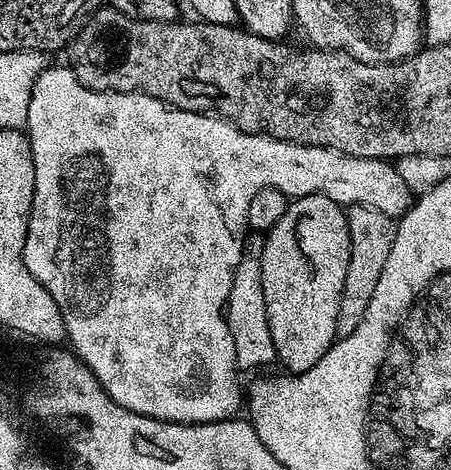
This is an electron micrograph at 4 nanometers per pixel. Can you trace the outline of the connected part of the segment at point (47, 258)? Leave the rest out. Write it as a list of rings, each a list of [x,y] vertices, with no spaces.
[[[46,65],[45,71],[35,80],[35,88],[31,92],[31,108],[27,112],[27,137],[31,144],[31,152],[35,160],[35,192],[33,193],[33,207],[29,213],[29,227],[27,228],[27,240],[23,244],[23,264],[27,264],[27,272],[31,272],[31,276],[35,276],[35,280],[39,280],[39,284],[43,284],[43,288],[47,288],[47,292],[51,292],[51,296],[55,300],[55,304],[59,304],[59,312],[63,316],[63,324],[67,335],[68,345],[73,345],[76,357],[89,367],[89,371],[101,381],[101,386],[109,395],[111,400],[115,400],[115,404],[119,404],[123,408],[127,408],[136,414],[142,414],[148,418],[155,420],[163,420],[164,422],[183,422],[186,424],[196,424],[198,422],[223,422],[234,417],[233,414],[237,409],[243,406],[243,382],[237,379],[237,369],[239,363],[235,356],[235,340],[231,340],[231,328],[225,323],[225,311],[231,292],[231,280],[235,276],[235,268],[239,264],[239,260],[244,258],[245,243],[247,235],[250,233],[251,227],[248,222],[248,209],[257,201],[257,193],[264,186],[270,186],[273,190],[278,190],[281,194],[286,194],[286,199],[292,200],[302,198],[303,196],[311,196],[312,194],[322,194],[331,200],[349,206],[370,206],[379,212],[383,212],[387,216],[391,216],[394,220],[400,219],[401,215],[406,214],[415,201],[415,194],[409,190],[404,182],[398,167],[392,161],[382,160],[379,158],[360,158],[359,156],[351,156],[344,154],[338,150],[331,148],[323,148],[322,146],[304,146],[303,144],[295,144],[294,142],[284,142],[278,138],[269,138],[266,134],[249,134],[245,130],[241,130],[235,124],[231,124],[225,118],[218,118],[209,112],[198,112],[196,110],[180,110],[178,106],[170,106],[168,102],[160,102],[158,98],[152,98],[146,94],[113,94],[109,90],[92,90],[87,88],[73,75],[72,69],[68,65],[53,66]]]

